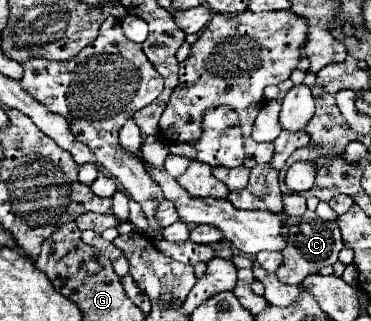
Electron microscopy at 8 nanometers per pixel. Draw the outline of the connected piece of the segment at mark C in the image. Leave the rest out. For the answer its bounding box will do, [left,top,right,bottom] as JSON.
[278,210,344,284]

